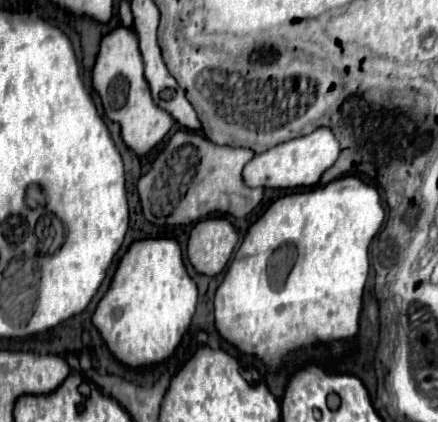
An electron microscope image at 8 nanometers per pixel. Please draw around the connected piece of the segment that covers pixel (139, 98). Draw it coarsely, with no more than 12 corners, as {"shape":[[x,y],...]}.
{"shape":[[136,33],[100,41],[92,85],[124,143],[146,155],[172,127],[144,79]]}

